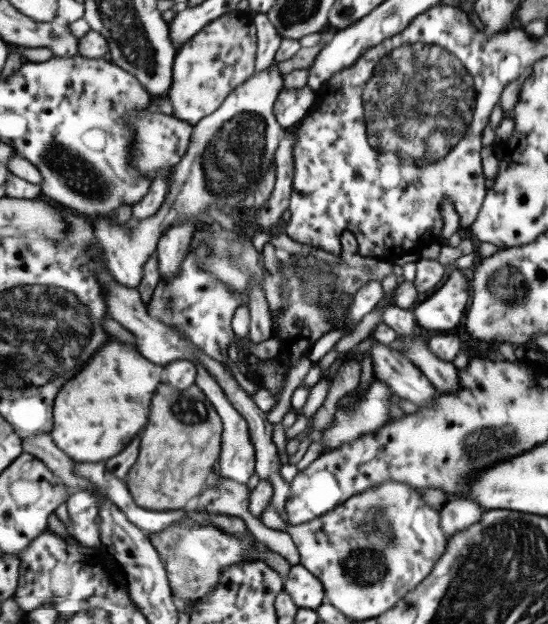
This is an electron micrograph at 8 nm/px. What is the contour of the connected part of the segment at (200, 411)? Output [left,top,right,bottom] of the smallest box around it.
[127,381,224,512]

